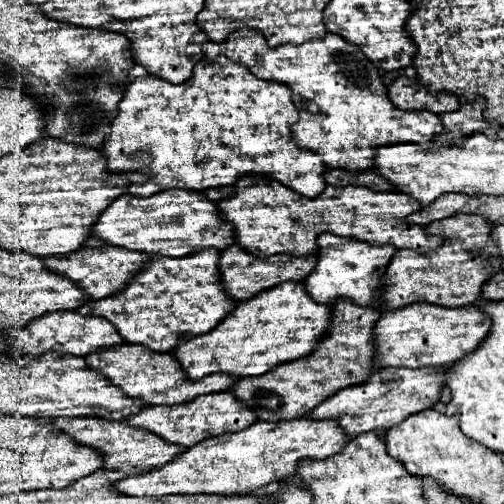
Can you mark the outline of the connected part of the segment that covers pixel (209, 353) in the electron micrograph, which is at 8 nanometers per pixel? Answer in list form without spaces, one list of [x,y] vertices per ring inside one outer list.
[[[284,282],[254,296],[254,300],[240,302],[212,332],[180,340],[174,354],[192,380],[200,380],[214,372],[226,372],[230,376],[262,376],[278,364],[312,354],[318,348],[316,344],[328,334],[330,318],[332,306],[314,302],[302,282]]]

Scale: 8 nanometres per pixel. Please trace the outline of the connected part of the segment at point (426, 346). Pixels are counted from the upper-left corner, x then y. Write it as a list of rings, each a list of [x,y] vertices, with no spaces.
[[[408,304],[404,308],[382,312],[376,328],[376,364],[386,366],[450,366],[462,360],[466,354],[474,352],[480,342],[486,340],[492,320],[476,306],[466,308],[444,308],[434,304]]]

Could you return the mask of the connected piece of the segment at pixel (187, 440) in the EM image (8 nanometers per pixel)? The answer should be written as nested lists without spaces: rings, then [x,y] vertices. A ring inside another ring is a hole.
[[[218,392],[210,396],[198,396],[198,400],[178,404],[178,406],[146,406],[146,412],[140,412],[138,416],[130,416],[130,420],[126,422],[134,428],[150,430],[168,442],[190,448],[212,436],[220,436],[226,432],[240,432],[246,426],[254,424],[256,420],[258,420],[256,414],[248,406],[244,406],[232,392]]]

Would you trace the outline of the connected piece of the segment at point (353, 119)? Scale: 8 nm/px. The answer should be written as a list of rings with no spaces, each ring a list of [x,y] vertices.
[[[238,30],[234,32],[228,42],[216,44],[216,42],[206,42],[206,56],[204,60],[214,62],[220,54],[226,54],[228,58],[240,60],[244,66],[250,68],[250,72],[262,80],[274,80],[282,82],[288,88],[292,88],[292,100],[300,112],[300,124],[294,124],[292,134],[298,140],[300,148],[312,150],[316,154],[322,154],[326,158],[328,168],[344,168],[350,172],[364,172],[374,168],[374,150],[380,146],[390,146],[390,144],[428,144],[434,140],[434,136],[446,132],[442,126],[442,120],[434,112],[410,112],[410,110],[400,110],[396,108],[390,98],[388,90],[382,84],[382,78],[378,76],[378,68],[354,48],[354,44],[342,40],[340,36],[326,34],[322,40],[308,40],[304,44],[284,44],[278,48],[270,48],[266,38],[258,32],[252,30]]]

